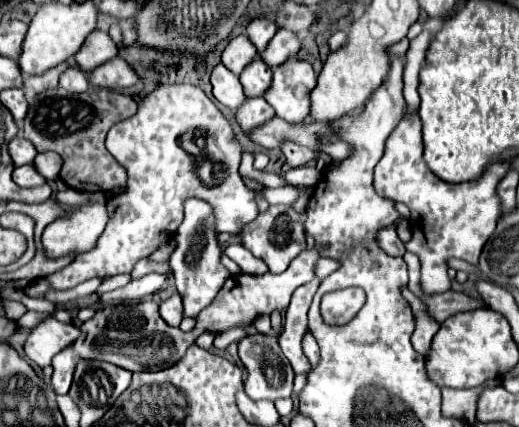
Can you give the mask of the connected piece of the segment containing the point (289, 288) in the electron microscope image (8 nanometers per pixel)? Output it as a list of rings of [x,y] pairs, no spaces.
[[[312,246],[304,252],[300,252],[298,258],[282,274],[266,272],[262,276],[252,276],[252,274],[230,276],[226,280],[226,284],[222,286],[220,294],[214,298],[214,302],[206,310],[202,310],[200,332],[220,334],[230,328],[246,328],[248,330],[248,328],[254,328],[254,322],[260,316],[270,316],[274,310],[280,310],[280,312],[286,310],[292,292],[298,286],[302,286],[314,278],[314,268],[316,268],[318,260],[320,260],[320,248]]]

